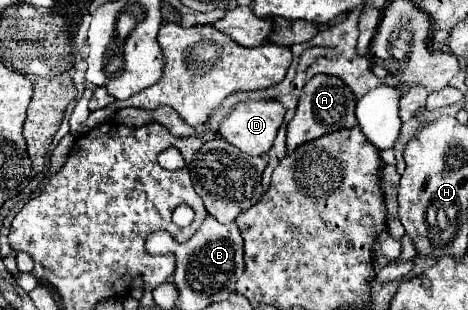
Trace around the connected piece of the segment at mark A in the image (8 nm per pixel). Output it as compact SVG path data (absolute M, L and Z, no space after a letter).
M315 75L303 87L303 93L299 97L299 105L297 105L295 117L287 125L287 149L293 151L297 145L313 141L313 139L317 139L321 135L331 133L331 131L355 127L357 125L355 103L357 103L355 95L351 93L351 89L339 77Z

